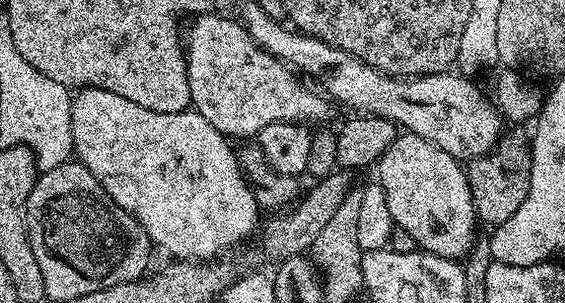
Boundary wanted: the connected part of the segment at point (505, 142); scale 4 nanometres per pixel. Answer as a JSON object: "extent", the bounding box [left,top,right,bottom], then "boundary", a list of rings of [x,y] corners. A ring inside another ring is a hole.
{"extent":[467,128,531,228],"boundary":[[[509,128],[502,133],[496,148],[485,154],[482,158],[472,159],[468,163],[467,173],[469,175],[469,187],[473,197],[473,207],[478,219],[485,222],[489,228],[501,226],[511,216],[515,216],[515,211],[519,204],[527,196],[527,188],[531,180],[531,138],[528,133],[524,134],[524,129]]]}

